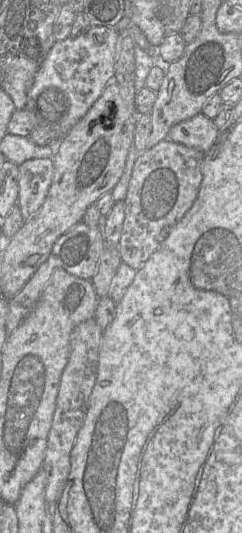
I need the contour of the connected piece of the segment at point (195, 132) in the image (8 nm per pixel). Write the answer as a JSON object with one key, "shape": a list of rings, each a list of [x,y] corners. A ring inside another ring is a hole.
{"shape":[[[200,113],[174,125],[167,138],[206,153],[216,142],[218,135],[219,130],[213,120]]]}

